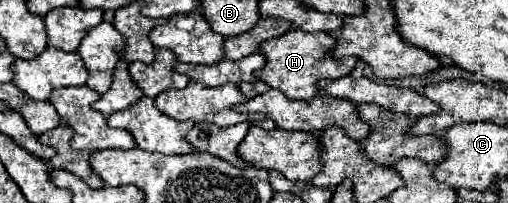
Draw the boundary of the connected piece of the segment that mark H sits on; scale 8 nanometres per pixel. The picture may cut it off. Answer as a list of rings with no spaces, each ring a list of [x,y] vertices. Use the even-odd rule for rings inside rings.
[[[291,29],[275,39],[261,43],[259,53],[265,55],[265,67],[255,73],[257,79],[273,89],[279,89],[289,99],[313,99],[317,95],[317,79],[339,79],[349,75],[357,63],[355,57],[333,59],[327,51],[335,45],[335,37],[329,33],[307,33]]]

